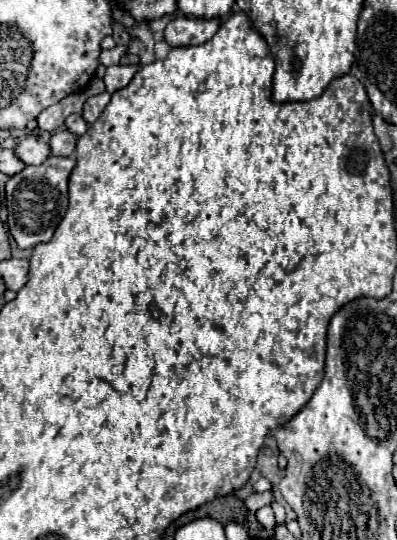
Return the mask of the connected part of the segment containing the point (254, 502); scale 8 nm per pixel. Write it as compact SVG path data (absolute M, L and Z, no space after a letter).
M252 492L244 502L250 512L256 512L260 506L266 506L272 502L272 492Z

